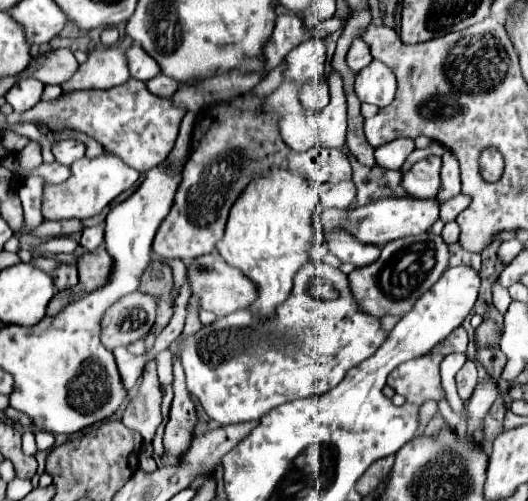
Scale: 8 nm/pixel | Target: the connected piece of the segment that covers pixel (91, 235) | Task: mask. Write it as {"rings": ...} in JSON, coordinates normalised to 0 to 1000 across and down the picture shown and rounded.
{"rings":[[[195,449],[157,457],[157,469],[153,469],[153,489],[157,489],[165,501],[184,497],[191,485],[195,485]]]}

